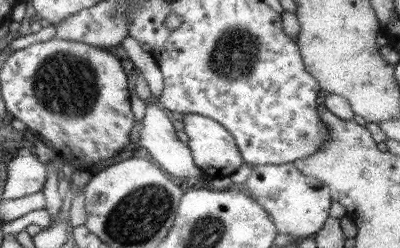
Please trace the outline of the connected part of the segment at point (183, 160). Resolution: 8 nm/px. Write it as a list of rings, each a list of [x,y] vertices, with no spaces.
[[[146,102],[144,117],[139,121],[142,131],[139,131],[140,139],[136,143],[146,149],[156,164],[173,179],[194,177],[200,169],[192,162],[188,145],[176,137],[172,117],[156,102]]]

